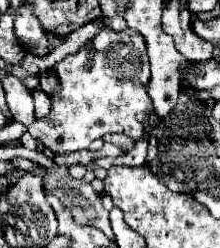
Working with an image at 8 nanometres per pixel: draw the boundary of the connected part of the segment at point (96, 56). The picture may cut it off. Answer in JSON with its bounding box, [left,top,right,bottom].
[28,29,154,153]

